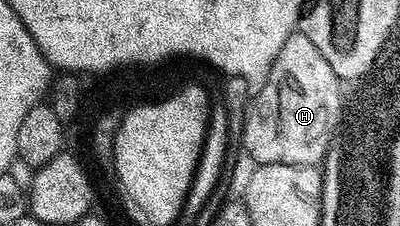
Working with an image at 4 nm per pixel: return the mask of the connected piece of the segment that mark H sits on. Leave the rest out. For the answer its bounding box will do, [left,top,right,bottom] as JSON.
[241,33,344,167]

